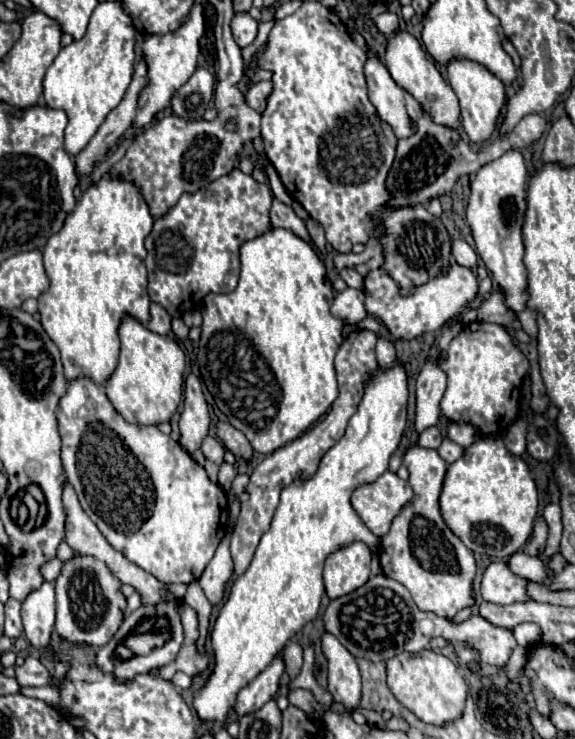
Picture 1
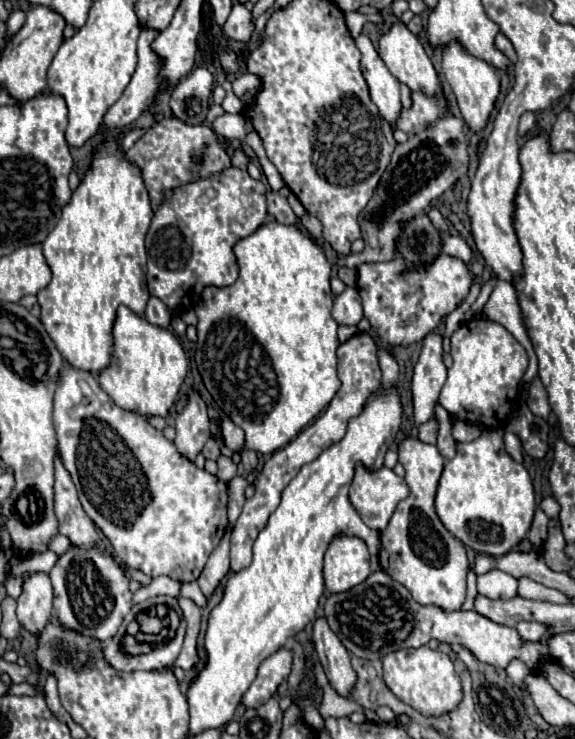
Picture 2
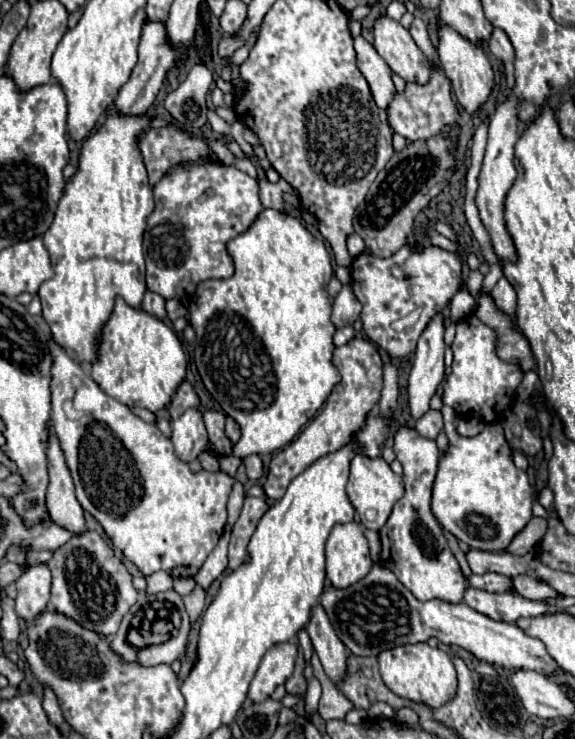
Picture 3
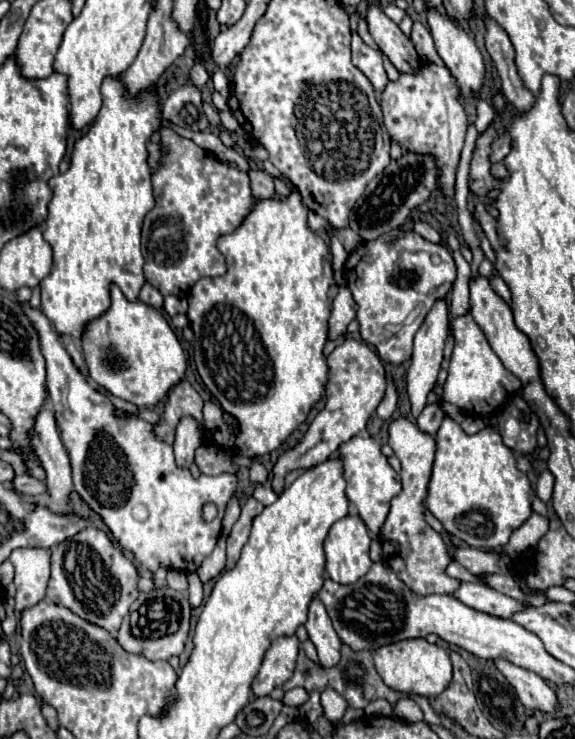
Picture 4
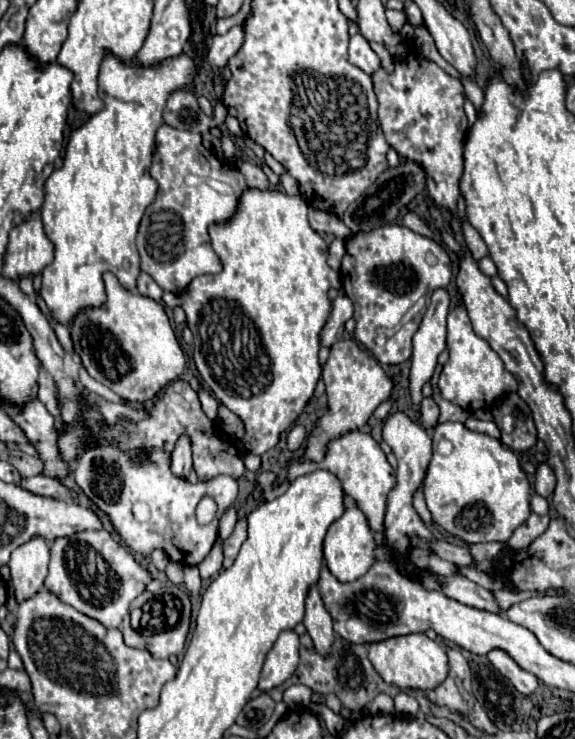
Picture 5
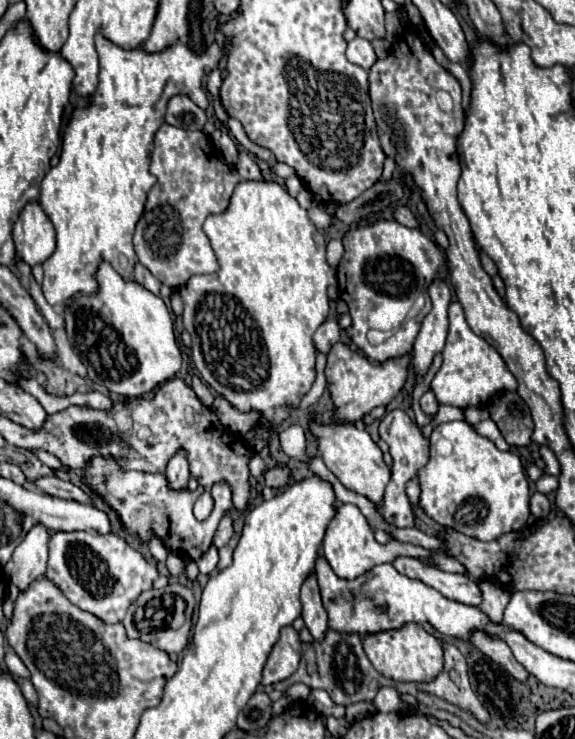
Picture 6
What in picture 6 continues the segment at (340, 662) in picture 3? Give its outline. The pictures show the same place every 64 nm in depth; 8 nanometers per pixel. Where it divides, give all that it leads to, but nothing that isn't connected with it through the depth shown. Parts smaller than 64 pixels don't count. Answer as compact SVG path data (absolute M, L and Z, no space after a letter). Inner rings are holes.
M310 576L304 582L300 600L302 600L302 618L306 622L306 628L310 630L312 638L316 642L322 642L326 638L330 626L328 626L328 614L326 614L326 610L322 606L322 600L320 600L318 582L316 582L314 576Z

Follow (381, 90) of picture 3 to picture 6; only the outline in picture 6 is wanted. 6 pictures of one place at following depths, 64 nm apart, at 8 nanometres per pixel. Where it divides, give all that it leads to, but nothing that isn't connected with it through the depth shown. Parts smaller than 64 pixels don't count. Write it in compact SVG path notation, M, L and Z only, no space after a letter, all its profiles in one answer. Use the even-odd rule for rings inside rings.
M356 36L352 42L348 42L346 56L348 56L348 60L352 64L362 66L364 70L370 70L374 66L374 62L378 60L376 54L374 54L374 50L372 50L372 46L370 46L370 42L364 40L364 38L360 38L360 36Z

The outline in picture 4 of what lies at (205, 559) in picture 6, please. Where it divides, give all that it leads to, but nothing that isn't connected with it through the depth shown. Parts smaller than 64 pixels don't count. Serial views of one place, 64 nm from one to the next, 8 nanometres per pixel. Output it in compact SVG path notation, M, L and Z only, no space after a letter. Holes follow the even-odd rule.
M221 535L214 552L204 560L204 564L198 568L198 578L202 580L202 584L206 584L208 580L216 578L224 566L226 566L226 541L227 536Z

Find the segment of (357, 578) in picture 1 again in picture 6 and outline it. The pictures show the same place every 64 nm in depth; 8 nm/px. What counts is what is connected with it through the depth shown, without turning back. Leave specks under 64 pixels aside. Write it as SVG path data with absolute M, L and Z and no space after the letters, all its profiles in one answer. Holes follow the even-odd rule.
M340 504L336 516L332 518L332 522L326 528L326 536L322 542L322 550L324 550L324 558L328 560L328 564L332 566L334 574L344 578L344 580L354 580L358 576L362 576L364 572L368 572L368 568L376 566L376 564L384 564L384 562L392 562L398 556L412 556L412 558L432 558L442 570L446 572L456 572L456 574L468 574L466 568L456 560L456 558L446 558L446 556L438 556L436 552L428 552L424 548L412 546L412 544L404 544L398 540L390 540L388 544L378 544L374 540L374 532L372 526L368 524L368 520L364 518L364 514L360 512L358 506L354 504Z

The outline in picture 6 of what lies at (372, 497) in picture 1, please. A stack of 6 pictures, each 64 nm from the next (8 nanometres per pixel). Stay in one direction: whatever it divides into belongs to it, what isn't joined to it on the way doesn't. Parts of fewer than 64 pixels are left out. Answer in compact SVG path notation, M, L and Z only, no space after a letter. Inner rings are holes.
M310 424L310 428L318 438L318 450L322 454L326 468L344 484L344 488L368 498L380 510L392 470L390 466L386 466L382 450L376 446L370 434L354 424L326 424L326 426Z

